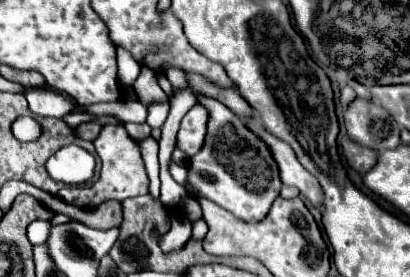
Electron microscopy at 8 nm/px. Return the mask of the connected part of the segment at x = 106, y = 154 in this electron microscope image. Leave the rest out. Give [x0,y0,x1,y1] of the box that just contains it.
[58,124,148,210]

